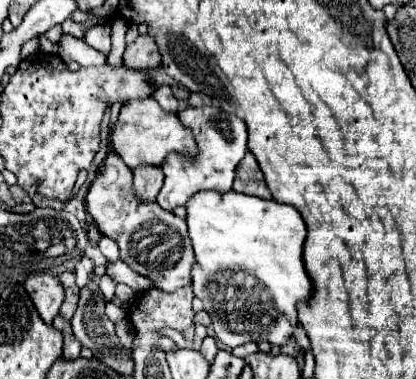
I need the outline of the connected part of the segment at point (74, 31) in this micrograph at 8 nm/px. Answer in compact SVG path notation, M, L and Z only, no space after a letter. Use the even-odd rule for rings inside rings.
M67 19L61 24L62 31L64 34L70 34L76 38L82 38L84 31L91 27L88 23L76 23L71 19Z

